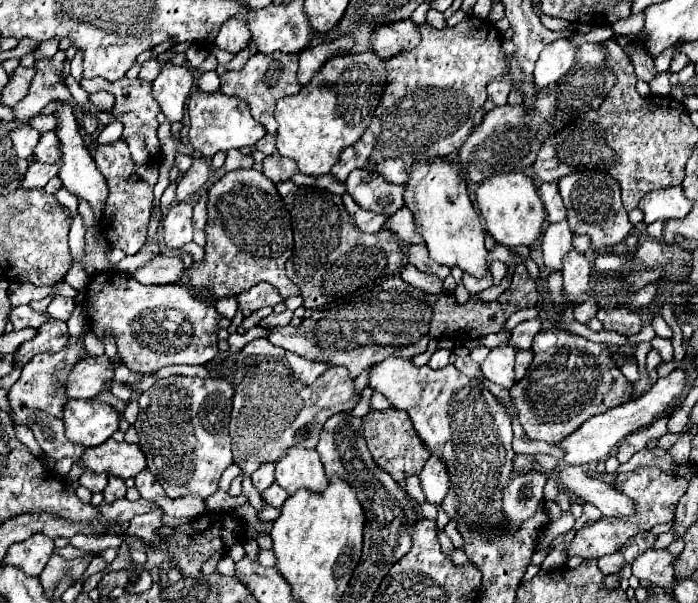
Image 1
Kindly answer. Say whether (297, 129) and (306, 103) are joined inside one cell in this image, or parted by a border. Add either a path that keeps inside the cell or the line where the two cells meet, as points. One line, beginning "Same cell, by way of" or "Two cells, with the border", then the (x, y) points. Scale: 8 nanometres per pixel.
Same cell, by way of (300, 116)

